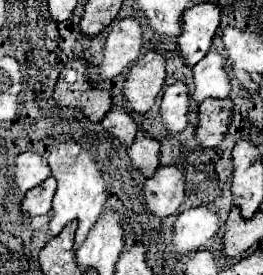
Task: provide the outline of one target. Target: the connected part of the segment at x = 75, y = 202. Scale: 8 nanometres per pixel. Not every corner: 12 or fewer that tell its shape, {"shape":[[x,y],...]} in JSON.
{"shape":[[77,142],[51,150],[57,190],[49,236],[77,220],[83,244],[103,212],[105,180]]}

